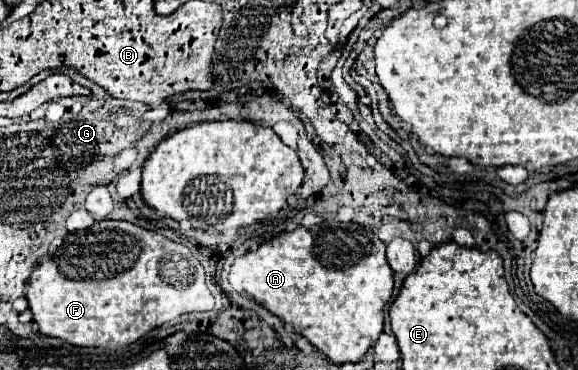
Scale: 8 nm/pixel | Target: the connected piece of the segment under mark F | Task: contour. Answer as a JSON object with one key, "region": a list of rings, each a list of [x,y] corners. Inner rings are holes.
{"region":[[[108,219],[108,221],[98,221],[98,223],[94,223],[92,227],[88,227],[88,229],[84,229],[84,231],[70,233],[70,235],[64,239],[64,245],[62,245],[58,251],[54,251],[50,257],[52,257],[52,259],[40,263],[40,265],[34,269],[34,273],[32,273],[32,277],[30,277],[30,291],[28,291],[26,299],[28,299],[28,303],[30,303],[30,309],[32,309],[32,313],[34,313],[34,321],[38,323],[42,335],[64,339],[64,341],[68,341],[70,345],[76,345],[76,347],[104,347],[104,349],[116,351],[116,349],[122,349],[122,347],[126,347],[126,345],[132,345],[134,341],[138,341],[138,339],[140,339],[142,335],[146,335],[148,331],[152,331],[152,329],[156,329],[156,327],[160,327],[160,325],[164,325],[164,323],[176,319],[176,317],[182,315],[182,313],[210,311],[210,309],[214,309],[214,297],[212,297],[212,293],[208,291],[206,281],[204,281],[204,267],[202,267],[200,261],[194,257],[194,253],[192,253],[188,247],[184,247],[184,245],[180,245],[180,243],[174,243],[174,241],[170,241],[168,237],[164,237],[164,235],[160,235],[160,233],[156,233],[156,231],[146,231],[146,229],[142,229],[142,227],[134,225],[134,223],[128,223],[128,221],[110,221],[110,219]]]}

